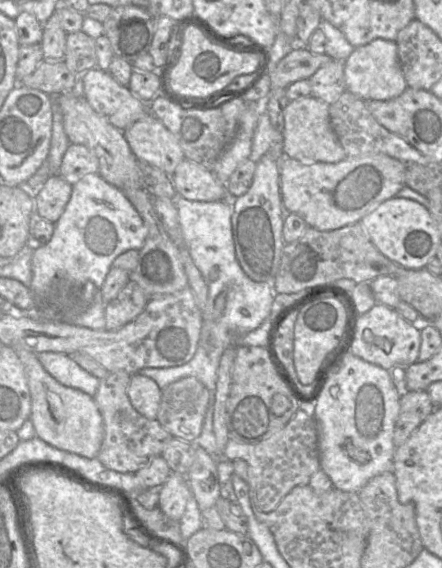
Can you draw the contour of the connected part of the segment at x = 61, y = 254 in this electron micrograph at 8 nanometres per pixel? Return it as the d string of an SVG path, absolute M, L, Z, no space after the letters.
M98 173L87 174L72 185L71 198L55 223L54 232L49 242L33 251L31 261L32 281L29 287L36 296L55 297L62 302L62 305L66 305L72 302L75 290L88 281L93 282L97 287L97 292L92 303L70 321L62 322L69 322L93 330L105 330L107 303L101 297L100 289L106 275L112 268L113 261L119 255L131 249L139 251L143 247L147 233L143 219L122 190L109 184Z

